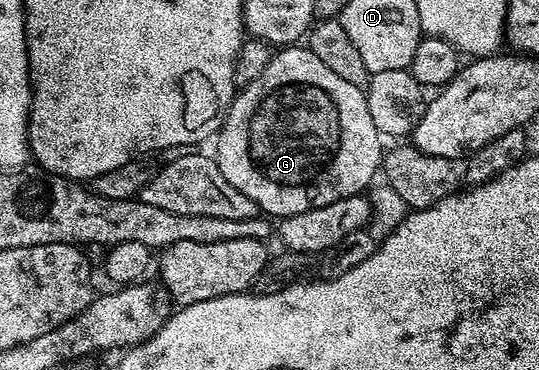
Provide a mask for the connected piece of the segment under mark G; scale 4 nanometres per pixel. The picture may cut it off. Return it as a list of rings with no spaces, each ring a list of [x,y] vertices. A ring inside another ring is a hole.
[[[308,46],[282,47],[267,70],[234,95],[215,143],[215,159],[219,170],[223,170],[223,178],[235,190],[243,190],[262,213],[270,212],[265,214],[276,218],[303,214],[303,210],[362,195],[364,188],[374,183],[373,175],[378,175],[383,164],[383,137],[371,120],[366,93],[323,66]]]

